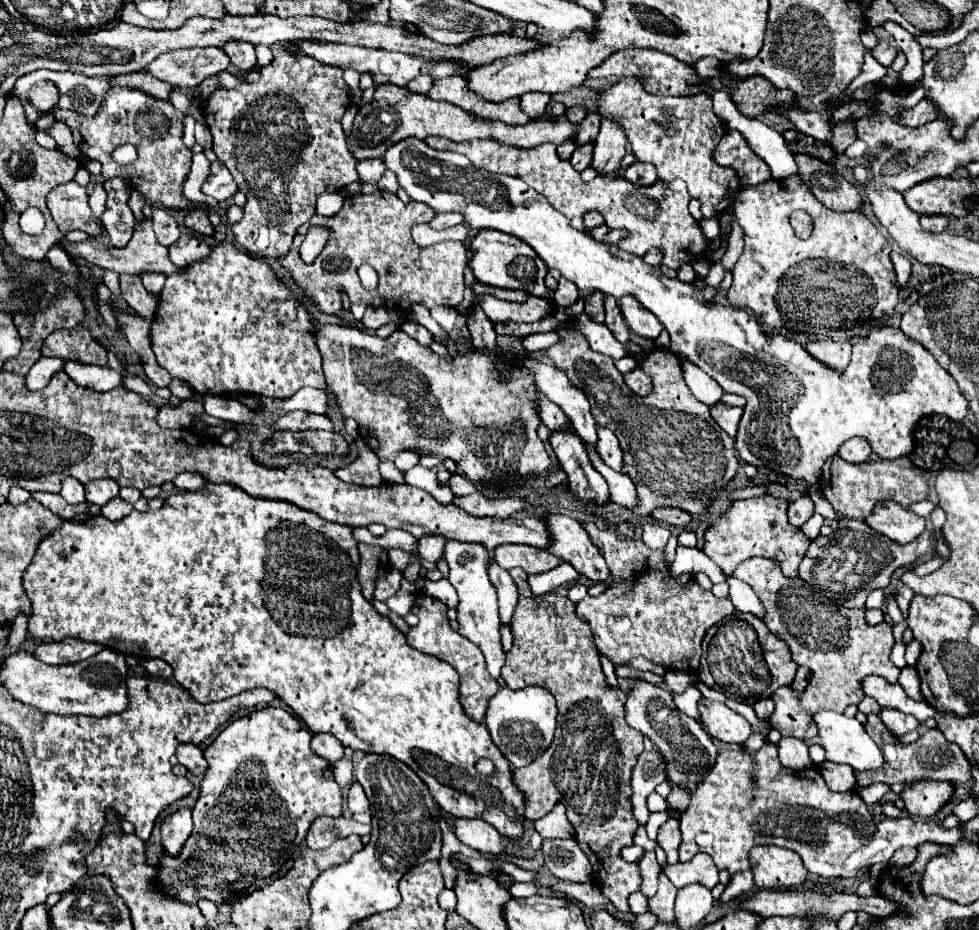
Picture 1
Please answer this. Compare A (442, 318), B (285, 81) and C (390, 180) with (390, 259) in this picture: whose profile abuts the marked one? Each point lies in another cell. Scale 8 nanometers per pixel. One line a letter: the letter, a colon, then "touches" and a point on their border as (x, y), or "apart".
A: touches (445, 305)
B: touches (295, 234)
C: touches (387, 189)

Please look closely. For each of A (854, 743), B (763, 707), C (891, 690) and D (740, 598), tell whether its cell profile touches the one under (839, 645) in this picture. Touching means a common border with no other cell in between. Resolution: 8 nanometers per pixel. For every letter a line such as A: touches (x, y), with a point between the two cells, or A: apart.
A: touches (821, 710)
B: touches (773, 708)
C: touches (876, 674)
D: touches (754, 592)

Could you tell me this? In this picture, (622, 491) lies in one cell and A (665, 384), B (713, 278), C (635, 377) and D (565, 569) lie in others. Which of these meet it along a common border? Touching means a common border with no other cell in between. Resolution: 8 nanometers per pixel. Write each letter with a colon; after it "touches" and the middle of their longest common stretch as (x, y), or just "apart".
A: touches (635, 487)
B: apart
C: apart
D: apart

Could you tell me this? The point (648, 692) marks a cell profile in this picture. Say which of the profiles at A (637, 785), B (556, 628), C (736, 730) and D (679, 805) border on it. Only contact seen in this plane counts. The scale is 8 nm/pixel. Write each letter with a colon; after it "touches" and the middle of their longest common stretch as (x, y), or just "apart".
A: touches (665, 761)
B: touches (627, 722)
C: touches (705, 729)
D: touches (683, 786)

